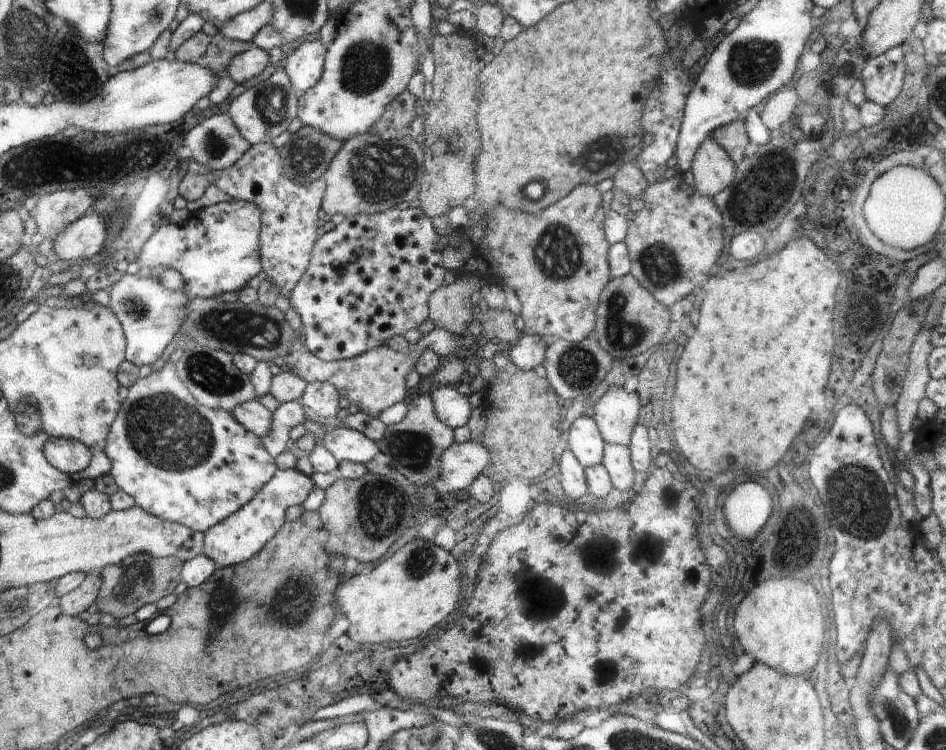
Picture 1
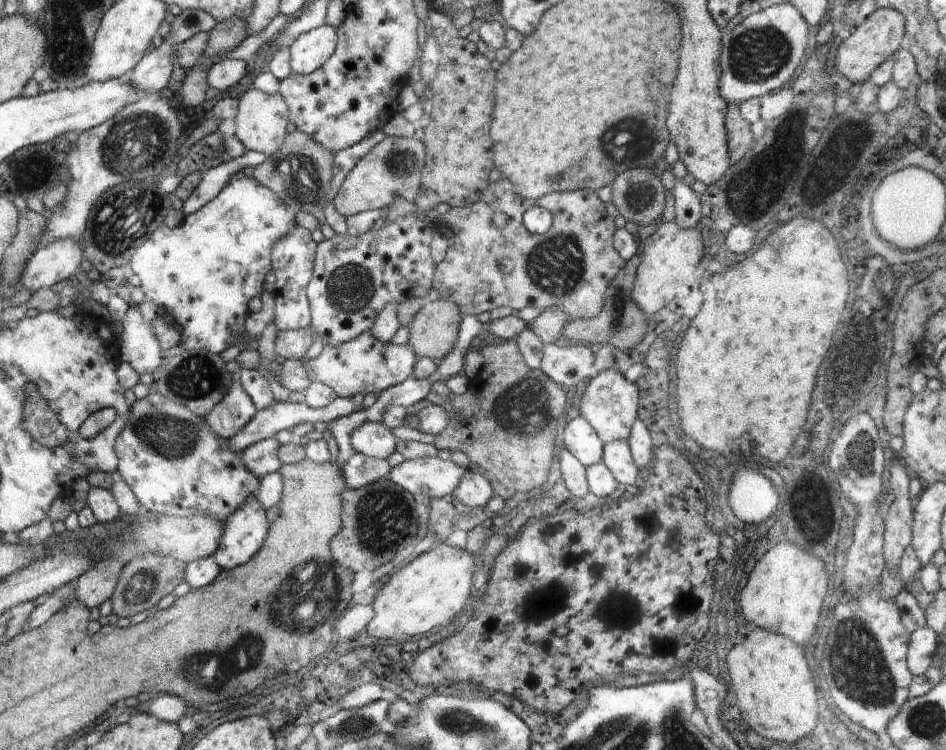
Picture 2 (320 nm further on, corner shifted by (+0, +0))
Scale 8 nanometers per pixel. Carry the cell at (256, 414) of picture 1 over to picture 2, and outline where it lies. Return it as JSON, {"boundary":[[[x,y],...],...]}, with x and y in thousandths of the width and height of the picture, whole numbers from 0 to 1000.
{"boundary":[[[249,501],[237,531],[216,556],[226,577],[242,587],[272,552],[271,539]]]}

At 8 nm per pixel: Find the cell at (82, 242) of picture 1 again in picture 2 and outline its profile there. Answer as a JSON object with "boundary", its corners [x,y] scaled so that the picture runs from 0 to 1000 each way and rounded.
{"boundary":[[[70,316],[36,335],[20,365],[16,379],[18,387],[37,391],[76,371],[85,360],[87,344],[90,344],[88,332],[87,325]]]}

